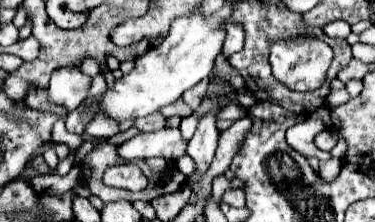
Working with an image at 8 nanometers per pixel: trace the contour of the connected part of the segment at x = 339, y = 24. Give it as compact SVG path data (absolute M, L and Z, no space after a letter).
M335 21L335 23L325 25L323 31L325 31L329 37L347 37L347 35L351 33L351 27L349 27L345 21Z

